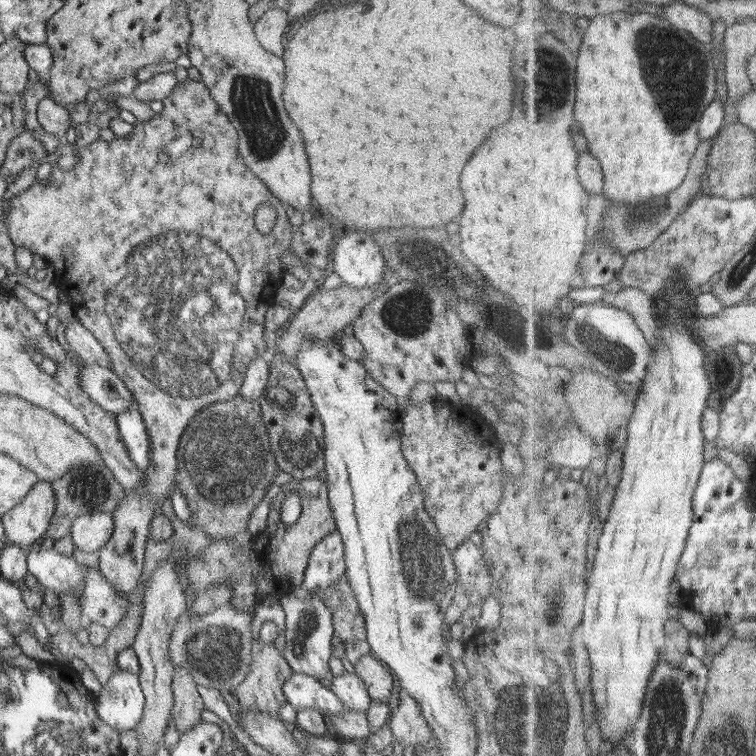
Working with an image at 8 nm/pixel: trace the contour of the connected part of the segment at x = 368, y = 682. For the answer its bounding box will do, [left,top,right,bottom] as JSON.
[354,653,393,702]

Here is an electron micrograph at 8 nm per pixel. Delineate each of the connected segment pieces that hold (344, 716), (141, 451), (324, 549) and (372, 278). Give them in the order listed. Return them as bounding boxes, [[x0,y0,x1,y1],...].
[[327,708,371,741],[116,410,150,469],[303,530,346,592],[330,228,386,289]]

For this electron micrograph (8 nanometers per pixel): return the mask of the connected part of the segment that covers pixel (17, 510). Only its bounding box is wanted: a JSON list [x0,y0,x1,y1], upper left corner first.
[2,480,56,549]

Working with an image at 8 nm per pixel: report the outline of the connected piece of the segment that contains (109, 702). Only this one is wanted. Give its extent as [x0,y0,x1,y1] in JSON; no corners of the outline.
[98,670,145,732]

